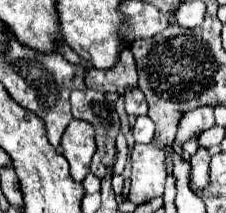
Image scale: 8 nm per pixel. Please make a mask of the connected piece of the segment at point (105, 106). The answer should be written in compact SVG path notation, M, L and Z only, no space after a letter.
M74 89L70 95L74 119L84 119L96 129L96 153L92 159L90 171L102 179L108 169L114 165L116 145L114 139L120 133L118 113L114 103L104 97L104 93L94 89Z

